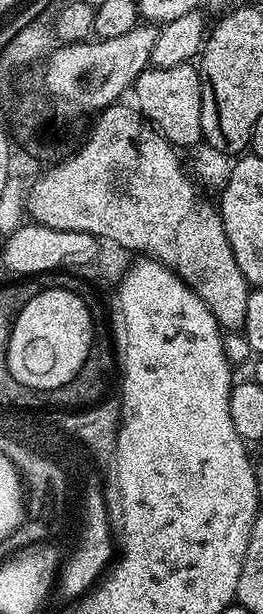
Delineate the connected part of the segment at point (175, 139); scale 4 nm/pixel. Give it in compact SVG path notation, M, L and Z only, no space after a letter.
M192 63L180 64L179 66L167 66L166 68L148 67L139 74L131 89L131 96L134 96L135 107L145 119L149 120L157 127L158 132L178 150L189 148L202 143L201 135L201 111L203 102L201 101L201 73Z

